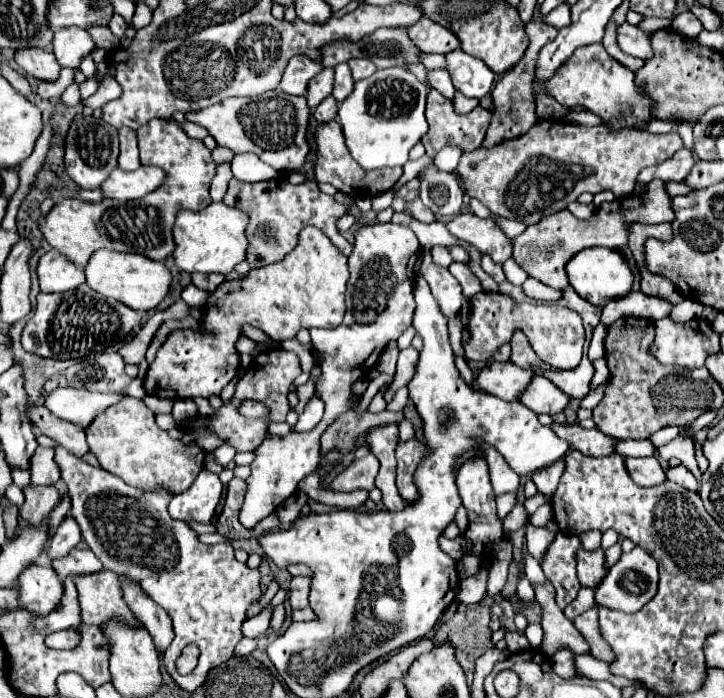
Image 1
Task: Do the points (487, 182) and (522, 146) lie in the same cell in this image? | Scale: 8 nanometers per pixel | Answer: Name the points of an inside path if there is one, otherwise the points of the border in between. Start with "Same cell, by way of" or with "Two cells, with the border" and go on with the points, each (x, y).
Same cell, by way of (511, 169)

